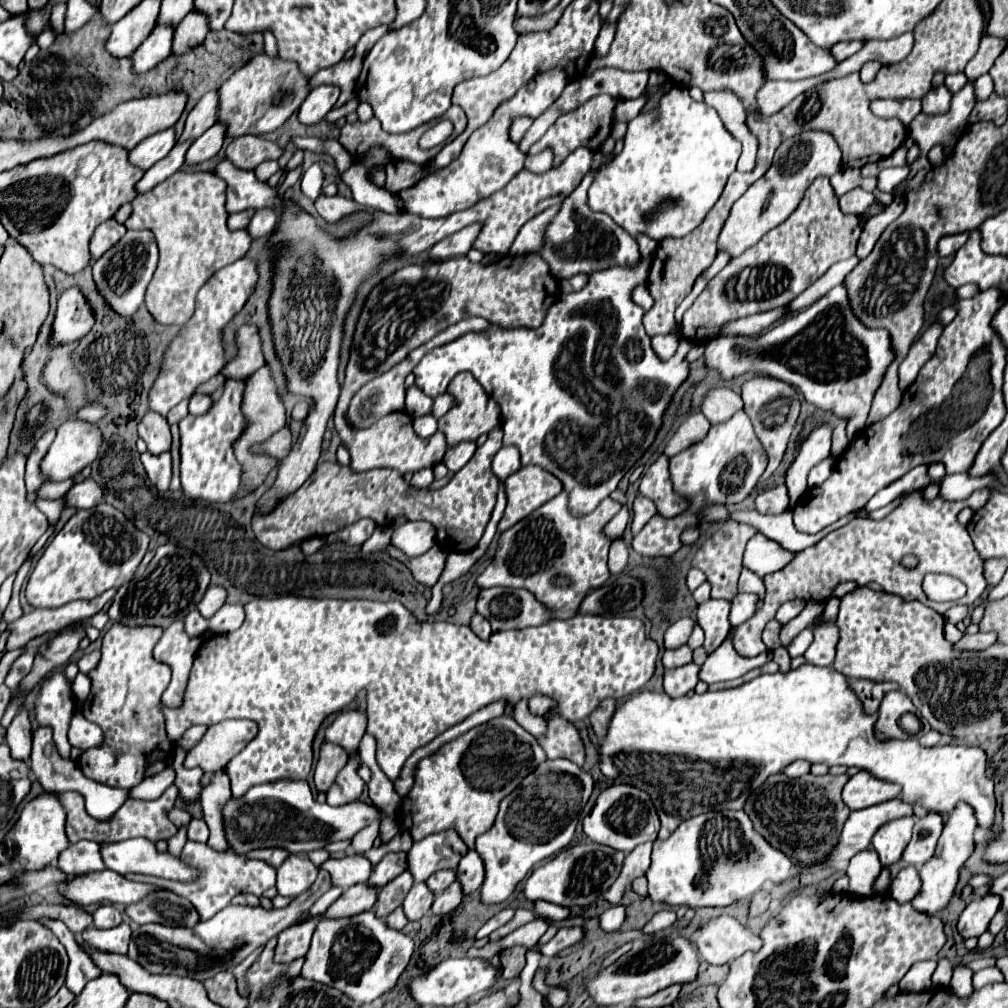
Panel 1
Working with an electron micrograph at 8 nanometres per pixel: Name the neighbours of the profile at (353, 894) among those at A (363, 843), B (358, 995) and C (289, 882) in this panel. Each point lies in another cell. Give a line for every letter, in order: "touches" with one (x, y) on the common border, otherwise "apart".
A: apart
B: touches (348, 917)
C: apart

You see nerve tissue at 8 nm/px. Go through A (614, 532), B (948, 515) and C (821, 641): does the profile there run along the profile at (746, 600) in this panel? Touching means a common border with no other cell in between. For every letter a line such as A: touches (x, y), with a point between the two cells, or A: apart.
A: apart
B: touches (745, 620)
C: apart

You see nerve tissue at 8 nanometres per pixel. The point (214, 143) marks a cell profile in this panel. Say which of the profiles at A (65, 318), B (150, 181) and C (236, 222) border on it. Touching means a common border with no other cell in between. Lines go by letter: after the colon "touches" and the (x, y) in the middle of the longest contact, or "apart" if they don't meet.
A: apart
B: touches (185, 152)
C: apart

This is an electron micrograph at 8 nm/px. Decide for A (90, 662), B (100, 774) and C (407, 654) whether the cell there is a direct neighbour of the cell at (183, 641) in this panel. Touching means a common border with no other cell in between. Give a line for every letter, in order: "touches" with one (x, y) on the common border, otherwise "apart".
A: apart
B: touches (162, 662)
C: touches (187, 680)

